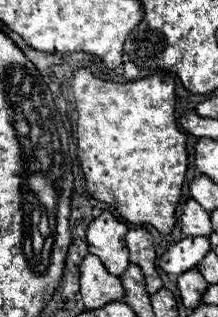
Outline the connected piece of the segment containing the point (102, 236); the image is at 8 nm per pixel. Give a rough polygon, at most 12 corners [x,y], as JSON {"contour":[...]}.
{"contour":[[109,210],[87,226],[87,250],[107,272],[129,266],[127,224]]}

